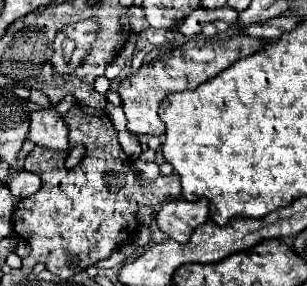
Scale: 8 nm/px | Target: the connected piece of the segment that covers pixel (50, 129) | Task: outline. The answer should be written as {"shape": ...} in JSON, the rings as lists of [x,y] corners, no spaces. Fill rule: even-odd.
{"shape":[[[38,110],[30,116],[30,132],[28,140],[36,146],[50,150],[66,150],[68,148],[68,128],[64,126],[64,118],[54,110]]]}

